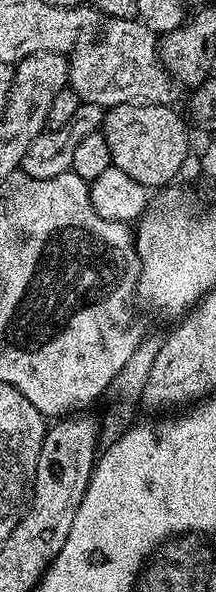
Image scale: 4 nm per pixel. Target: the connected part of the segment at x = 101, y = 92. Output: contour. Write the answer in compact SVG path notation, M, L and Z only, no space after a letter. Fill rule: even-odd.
M116 18L106 26L107 34L100 33L96 42L80 45L70 55L67 81L70 89L77 92L80 102L104 108L134 102L158 106L175 104L181 90L161 64L155 31L133 18Z

